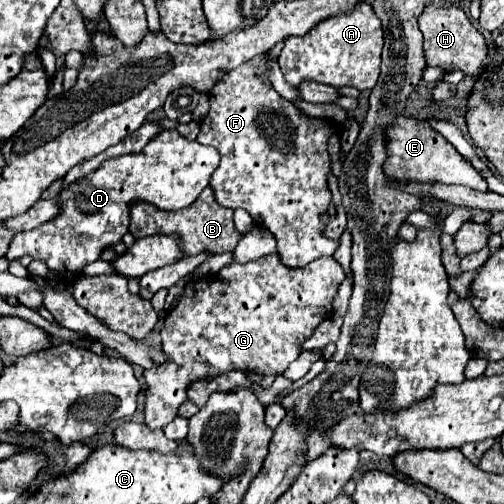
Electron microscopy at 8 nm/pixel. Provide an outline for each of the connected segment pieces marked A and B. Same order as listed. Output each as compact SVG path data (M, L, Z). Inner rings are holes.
M360 3L358 9L350 13L340 13L320 21L304 37L288 37L284 41L284 49L278 55L278 65L284 73L284 79L296 89L304 81L316 81L332 87L356 87L366 91L378 81L382 47L382 23L374 15L370 3Z
M206 187L198 199L192 203L192 209L180 209L180 211L162 211L150 203L136 201L132 205L130 213L130 233L134 237L148 237L148 235L162 235L162 233L180 233L182 237L182 249L186 255L196 255L198 251L210 251L210 253L224 253L234 251L236 243L240 241L240 233L234 227L230 209L224 209L216 199L212 187Z

